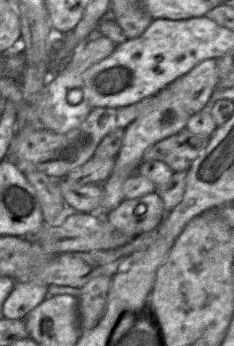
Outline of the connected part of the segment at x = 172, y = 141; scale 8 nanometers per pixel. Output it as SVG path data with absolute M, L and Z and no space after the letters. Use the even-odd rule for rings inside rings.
M184 128L148 148L143 155L142 162L158 160L166 163L173 172L186 171L205 149L209 139L210 137Z

